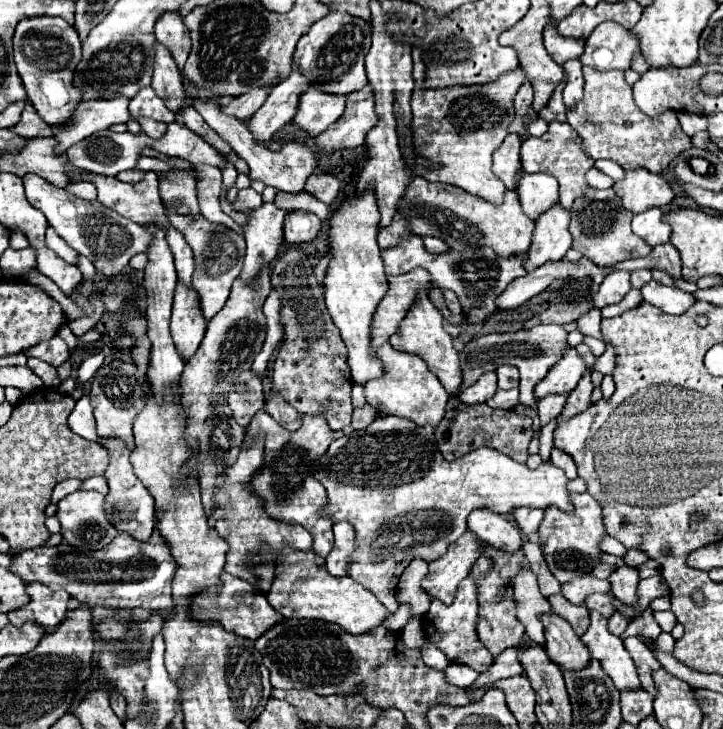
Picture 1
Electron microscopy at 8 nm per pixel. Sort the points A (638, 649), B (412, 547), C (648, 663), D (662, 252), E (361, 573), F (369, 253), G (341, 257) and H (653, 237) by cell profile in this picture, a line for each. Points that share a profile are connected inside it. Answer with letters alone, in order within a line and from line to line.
A C
B E
D
F G
H

